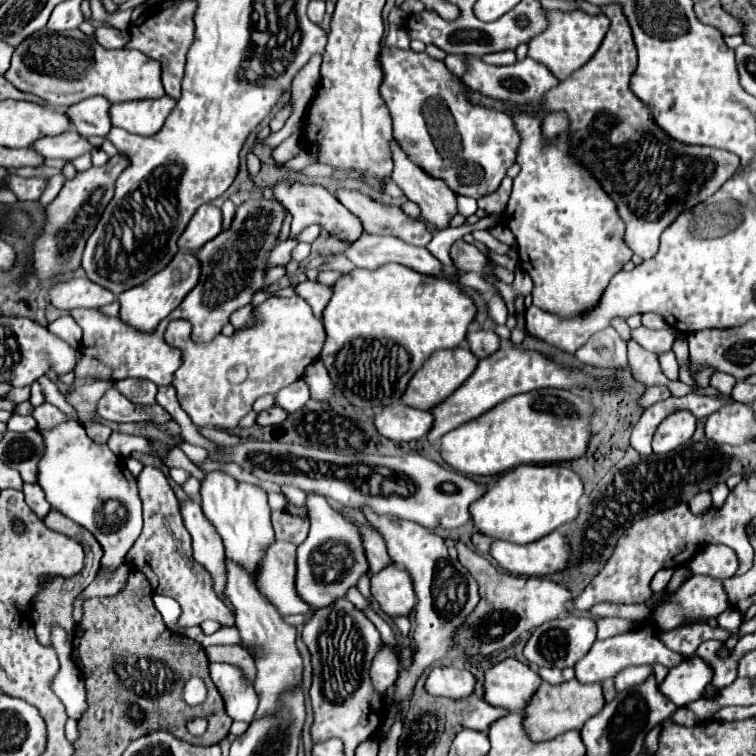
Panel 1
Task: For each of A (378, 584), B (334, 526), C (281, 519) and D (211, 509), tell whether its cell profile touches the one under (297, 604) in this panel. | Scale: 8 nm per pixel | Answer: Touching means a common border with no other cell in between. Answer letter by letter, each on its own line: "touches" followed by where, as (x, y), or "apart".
A: apart
B: touches (295, 580)
C: touches (287, 542)
D: touches (261, 559)

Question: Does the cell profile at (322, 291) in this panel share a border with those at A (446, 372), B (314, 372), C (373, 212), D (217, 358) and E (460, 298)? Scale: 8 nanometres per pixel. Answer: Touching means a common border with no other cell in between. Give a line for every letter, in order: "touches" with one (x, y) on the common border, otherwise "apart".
A: apart
B: apart
C: apart
D: touches (309, 306)
E: touches (327, 301)

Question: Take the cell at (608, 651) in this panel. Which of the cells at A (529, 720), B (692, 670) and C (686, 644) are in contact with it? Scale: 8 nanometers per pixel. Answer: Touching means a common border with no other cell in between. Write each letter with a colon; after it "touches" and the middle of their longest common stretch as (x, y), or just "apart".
A: touches (586, 683)
B: touches (678, 664)
C: touches (670, 648)

